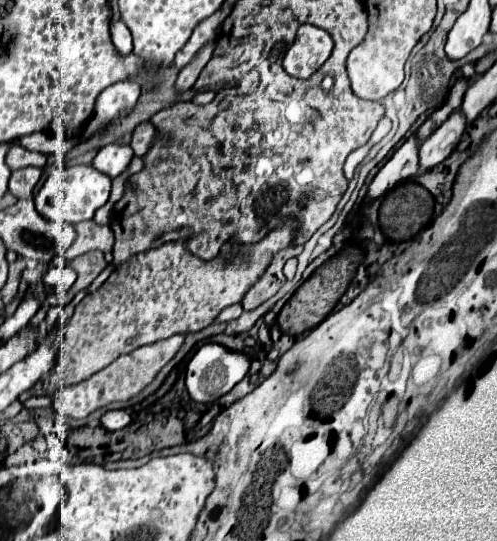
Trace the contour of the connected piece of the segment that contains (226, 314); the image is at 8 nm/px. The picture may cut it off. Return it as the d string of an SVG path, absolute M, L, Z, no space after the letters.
M235 303L235 305L227 307L227 309L223 309L215 321L233 321L233 319L237 319L241 313L243 313L241 303Z

